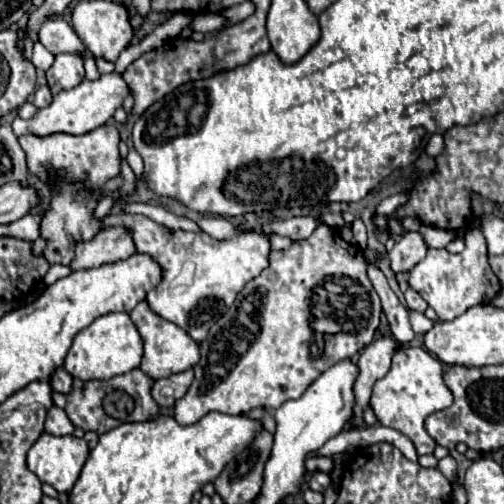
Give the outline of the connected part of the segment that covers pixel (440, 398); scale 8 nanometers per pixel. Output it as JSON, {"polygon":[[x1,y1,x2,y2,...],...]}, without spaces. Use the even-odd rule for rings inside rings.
{"polygon":[[400,346,396,350,390,372,374,384,370,398,370,406,374,408,378,422,382,426,390,426,406,434,414,442,418,454,432,454,436,446,436,442,426,432,424,420,438,410,446,410,450,404,452,404,452,392,444,388,440,360,436,360,426,350,412,346]]}

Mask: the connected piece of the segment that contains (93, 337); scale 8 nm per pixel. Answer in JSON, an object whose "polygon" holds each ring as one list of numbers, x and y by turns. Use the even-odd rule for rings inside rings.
{"polygon":[[110,312,96,318,72,342,64,360,64,370,80,380,110,380,140,366,144,354,142,336,126,312]]}

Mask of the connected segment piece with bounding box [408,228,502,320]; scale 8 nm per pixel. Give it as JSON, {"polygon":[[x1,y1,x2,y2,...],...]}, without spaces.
{"polygon":[[474,228,466,234,466,248,460,254,448,254,446,250,430,248,426,258,416,264,416,268,412,268,408,284,436,310,440,320,454,320,472,306,490,304,494,296,502,290,500,280,488,266,486,254,486,238,480,230]]}

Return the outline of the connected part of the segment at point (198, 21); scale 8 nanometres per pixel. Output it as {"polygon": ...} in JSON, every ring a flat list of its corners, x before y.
{"polygon":[[218,14,196,16,196,18,190,22,190,28,192,28,192,30,204,32,204,34,214,32,214,30,218,30,218,28,222,28,222,26,226,26,226,20,224,20,222,16,218,16]]}

